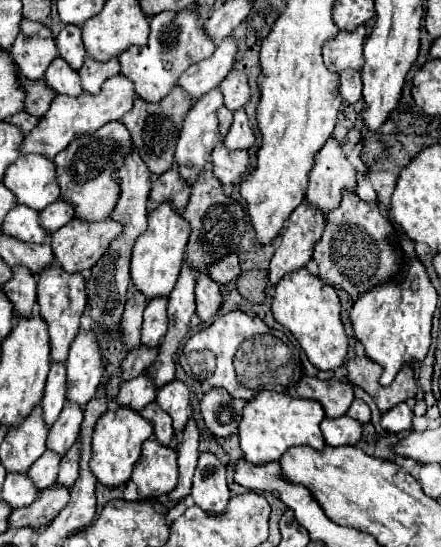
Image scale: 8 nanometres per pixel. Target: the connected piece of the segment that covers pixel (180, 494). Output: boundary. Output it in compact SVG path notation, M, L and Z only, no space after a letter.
M193 417L187 421L187 425L183 429L181 445L177 447L177 453L179 453L179 459L177 459L179 483L169 493L169 497L175 501L181 501L191 493L191 479L193 479L195 465L197 465L197 457L199 457L199 429L197 429L197 423Z

